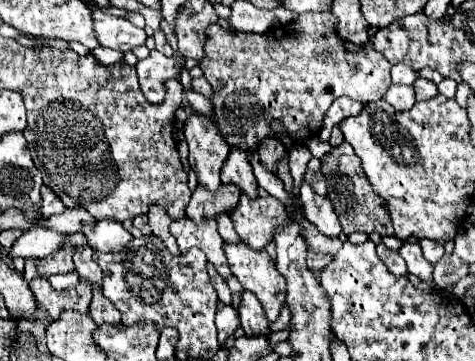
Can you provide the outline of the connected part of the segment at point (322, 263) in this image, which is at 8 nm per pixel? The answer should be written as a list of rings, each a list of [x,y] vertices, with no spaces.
[[[308,251],[308,257],[306,257],[306,265],[310,267],[310,271],[318,273],[322,267],[326,267],[326,263],[330,263],[330,255],[316,255],[316,253]]]

